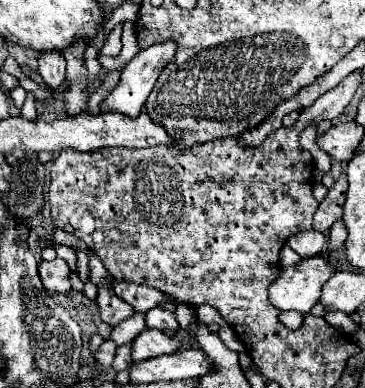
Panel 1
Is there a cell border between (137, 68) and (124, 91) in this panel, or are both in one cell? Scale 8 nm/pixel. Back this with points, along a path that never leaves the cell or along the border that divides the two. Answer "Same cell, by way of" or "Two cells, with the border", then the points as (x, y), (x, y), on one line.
Same cell, by way of (126, 80)

